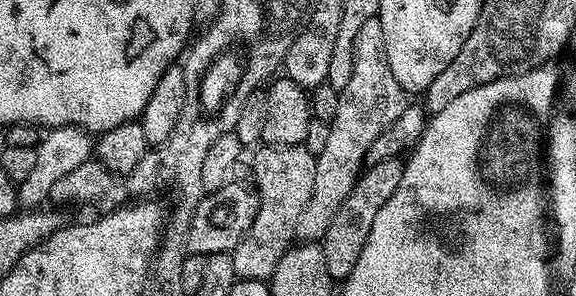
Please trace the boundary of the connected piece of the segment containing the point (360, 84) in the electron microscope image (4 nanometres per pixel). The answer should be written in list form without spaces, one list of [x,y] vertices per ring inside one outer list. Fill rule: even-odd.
[[[378,16],[365,20],[353,40],[353,76],[349,76],[349,84],[339,91],[337,116],[333,116],[329,124],[329,140],[315,160],[313,196],[309,196],[309,204],[305,204],[301,220],[297,220],[295,237],[300,243],[318,243],[323,239],[337,208],[341,208],[345,196],[349,196],[355,187],[373,140],[401,116],[404,105],[405,91],[393,76],[385,56],[385,32],[381,32],[381,20]]]

